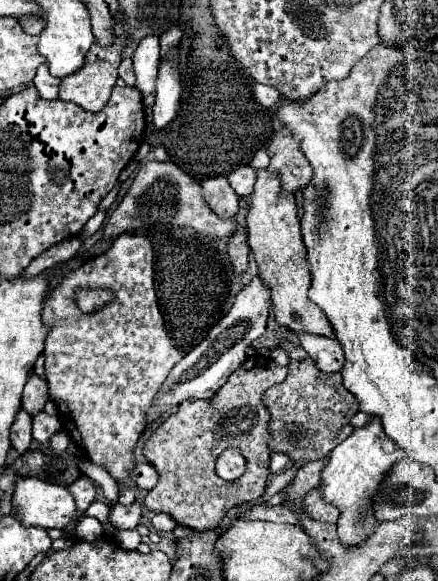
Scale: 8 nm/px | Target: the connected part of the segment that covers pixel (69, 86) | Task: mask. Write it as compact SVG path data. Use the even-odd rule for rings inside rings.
M115 22L115 28L117 28L117 36L115 36L115 44L111 48L101 48L97 42L91 46L89 54L87 54L87 60L83 64L83 68L67 78L61 80L61 88L59 88L59 100L65 100L65 102L73 102L77 106L81 106L83 110L87 112L101 112L111 96L111 90L119 78L117 74L117 68L121 64L121 52L125 50L127 46L127 40L129 36L123 32L123 26L119 22Z

